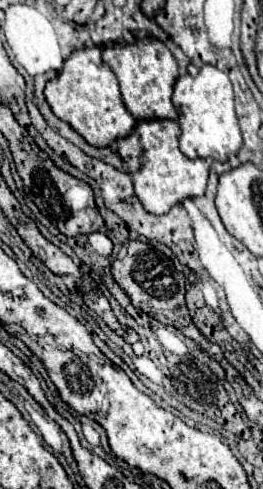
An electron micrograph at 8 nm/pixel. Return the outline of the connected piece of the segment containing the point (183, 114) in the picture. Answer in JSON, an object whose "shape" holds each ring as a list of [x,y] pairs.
{"shape":[[[204,65],[198,75],[182,75],[174,85],[172,103],[178,109],[178,125],[182,129],[180,135],[180,151],[188,159],[214,159],[228,161],[230,155],[236,155],[242,149],[242,135],[234,113],[234,95],[232,83],[228,75],[212,65]]]}

